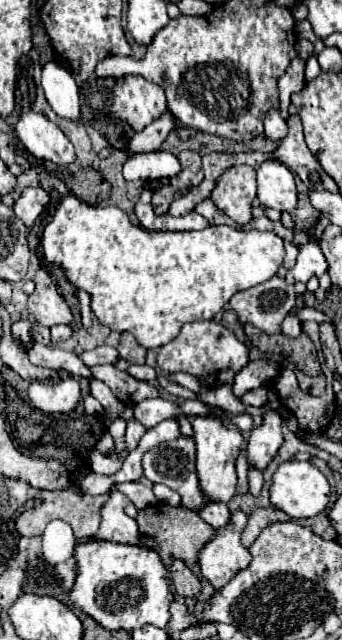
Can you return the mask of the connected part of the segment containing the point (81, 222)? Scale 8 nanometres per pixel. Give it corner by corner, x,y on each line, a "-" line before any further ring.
76,196
62,198
52,222
42,234
46,262
66,268
68,280
92,296
94,316
116,332
130,332
140,346
160,348
172,342
188,322
212,320
230,298
246,288
270,280
284,260
284,242
274,232
208,226
198,232
148,232
130,224
116,206
88,206

